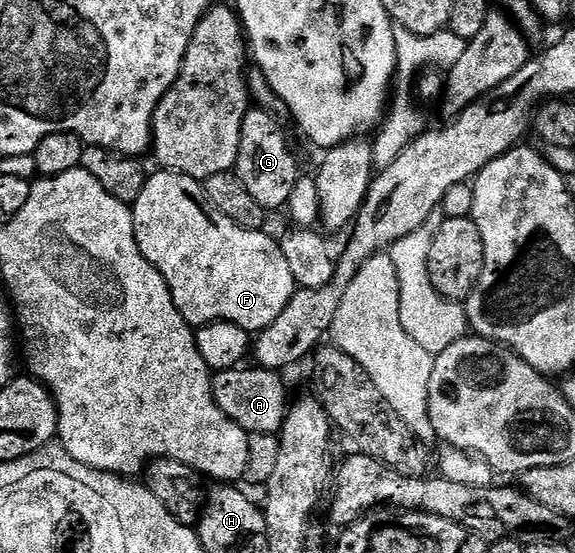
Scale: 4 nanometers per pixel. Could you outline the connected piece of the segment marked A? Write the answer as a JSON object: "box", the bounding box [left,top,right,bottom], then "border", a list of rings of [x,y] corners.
{"box":[212,368,288,435],"border":[[[246,368],[226,369],[223,373],[213,374],[212,384],[216,403],[220,411],[224,411],[224,415],[228,415],[228,419],[235,421],[246,433],[278,435],[288,410],[286,385],[282,382],[283,374],[273,369]]]}

